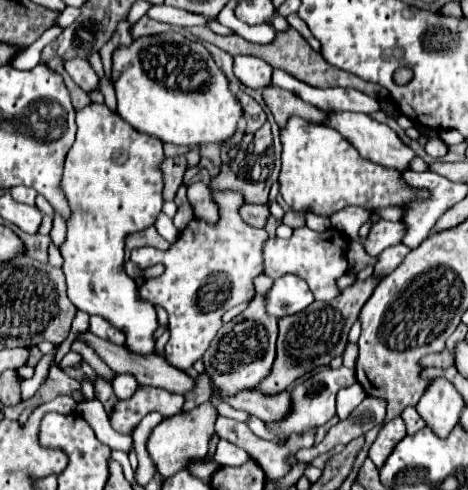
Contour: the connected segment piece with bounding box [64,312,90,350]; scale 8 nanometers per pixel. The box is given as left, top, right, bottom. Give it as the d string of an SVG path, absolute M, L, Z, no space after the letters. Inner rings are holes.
M78 312L78 314L76 314L76 318L74 318L74 322L72 322L70 338L64 342L66 350L70 350L70 342L74 342L74 340L76 340L76 332L78 332L78 330L80 330L80 332L82 332L82 330L84 330L84 332L88 330L88 318L90 318L90 316L88 316L86 312Z

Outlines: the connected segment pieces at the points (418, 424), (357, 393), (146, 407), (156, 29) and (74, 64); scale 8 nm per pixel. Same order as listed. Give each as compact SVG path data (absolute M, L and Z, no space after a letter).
M408 406L404 412L402 412L402 418L406 422L406 428L408 428L408 434L414 434L418 430L422 430L426 426L426 422L420 418L418 410L414 406Z
M356 382L354 386L348 386L348 388L340 390L340 392L338 392L338 398L336 398L336 408L338 408L340 420L346 418L346 416L362 402L364 396L366 396L366 394L364 394L364 388L362 388L358 382Z
M140 386L132 398L116 400L110 414L110 424L120 434L132 434L146 414L160 412L174 416L182 412L182 406L184 396L180 394L172 394L154 386Z
M142 16L136 24L132 24L130 34L132 34L132 40L134 40L134 38L142 38L142 36L162 34L162 32L168 32L168 30L170 30L168 24L160 24L160 22L156 22L156 20L150 20L150 18Z
M74 58L70 62L64 64L66 72L70 74L70 78L84 90L84 92L92 92L98 90L100 86L100 76L92 70L90 62L86 62L86 58Z

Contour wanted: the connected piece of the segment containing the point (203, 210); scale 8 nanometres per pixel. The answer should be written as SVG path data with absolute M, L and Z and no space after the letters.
M192 184L188 188L188 200L194 206L194 214L200 214L206 222L216 222L216 218L220 218L216 202L212 202L212 190L206 184Z

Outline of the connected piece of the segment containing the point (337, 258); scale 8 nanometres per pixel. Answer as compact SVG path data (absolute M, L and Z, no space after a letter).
M306 226L296 228L292 238L282 242L270 242L268 252L262 256L264 274L270 278L278 278L286 272L298 274L308 282L310 292L314 294L314 300L328 302L334 296L338 296L336 280L346 272L346 252L348 252L348 238L336 228L328 228L326 232L314 232Z

